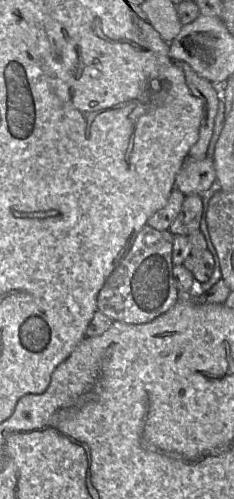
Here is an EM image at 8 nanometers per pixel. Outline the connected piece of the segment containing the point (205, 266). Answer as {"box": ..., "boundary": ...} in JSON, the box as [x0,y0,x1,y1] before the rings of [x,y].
{"box":[182,229,214,283],"boundary":[[[200,229],[188,235],[191,251],[182,263],[198,283],[206,282],[213,273],[214,259]]]}

